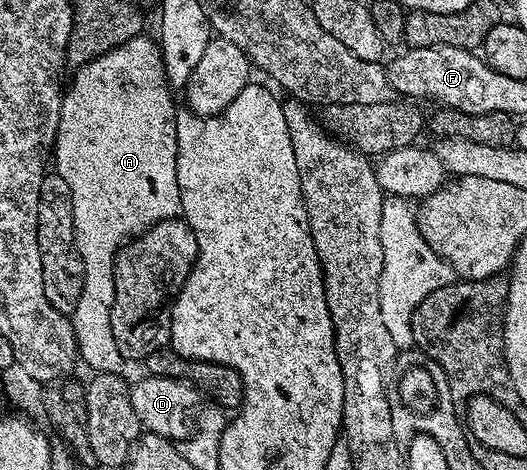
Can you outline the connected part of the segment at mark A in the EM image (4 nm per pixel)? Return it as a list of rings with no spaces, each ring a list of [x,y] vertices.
[[[146,38],[130,39],[73,72],[74,80],[68,83],[62,96],[60,125],[52,148],[52,163],[58,166],[56,173],[68,181],[72,193],[74,244],[82,262],[82,288],[72,312],[78,358],[99,375],[122,375],[128,367],[128,361],[120,349],[116,349],[112,337],[112,305],[116,297],[114,258],[134,236],[160,221],[176,219],[182,214],[180,185],[176,181],[178,111],[174,107],[175,92],[166,77],[161,46]]]

